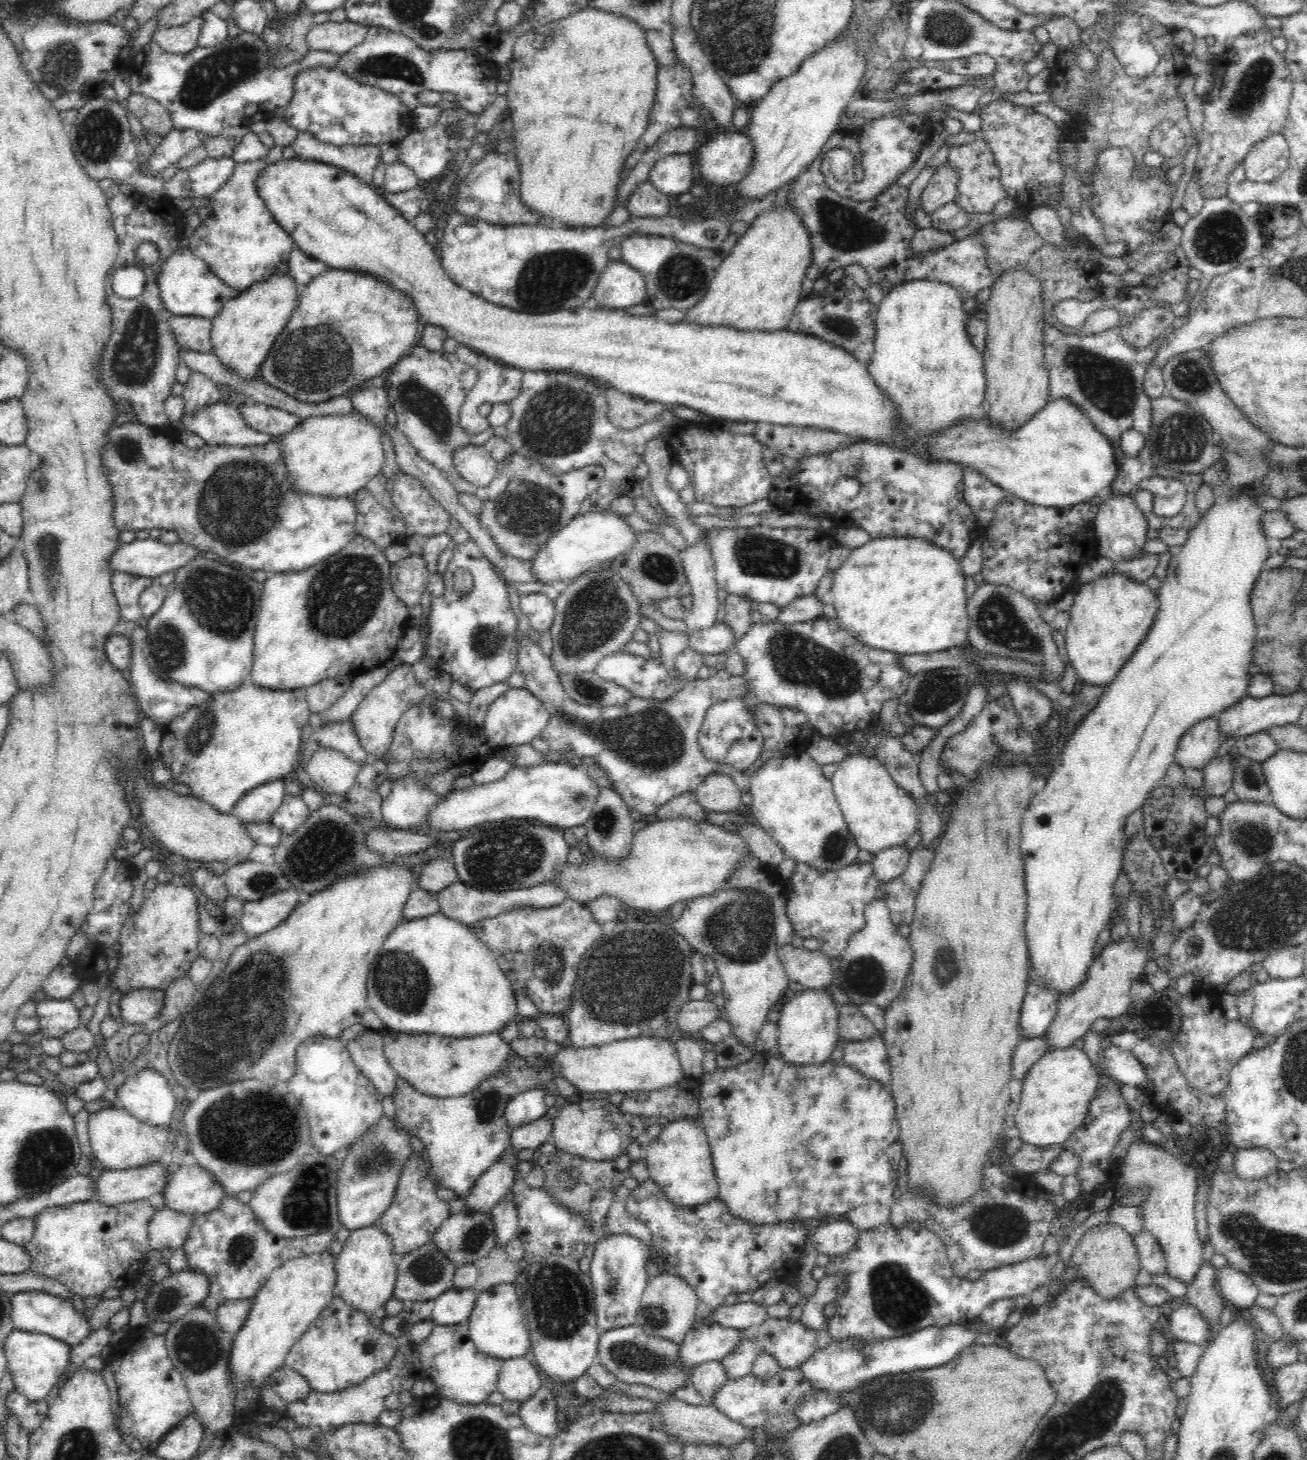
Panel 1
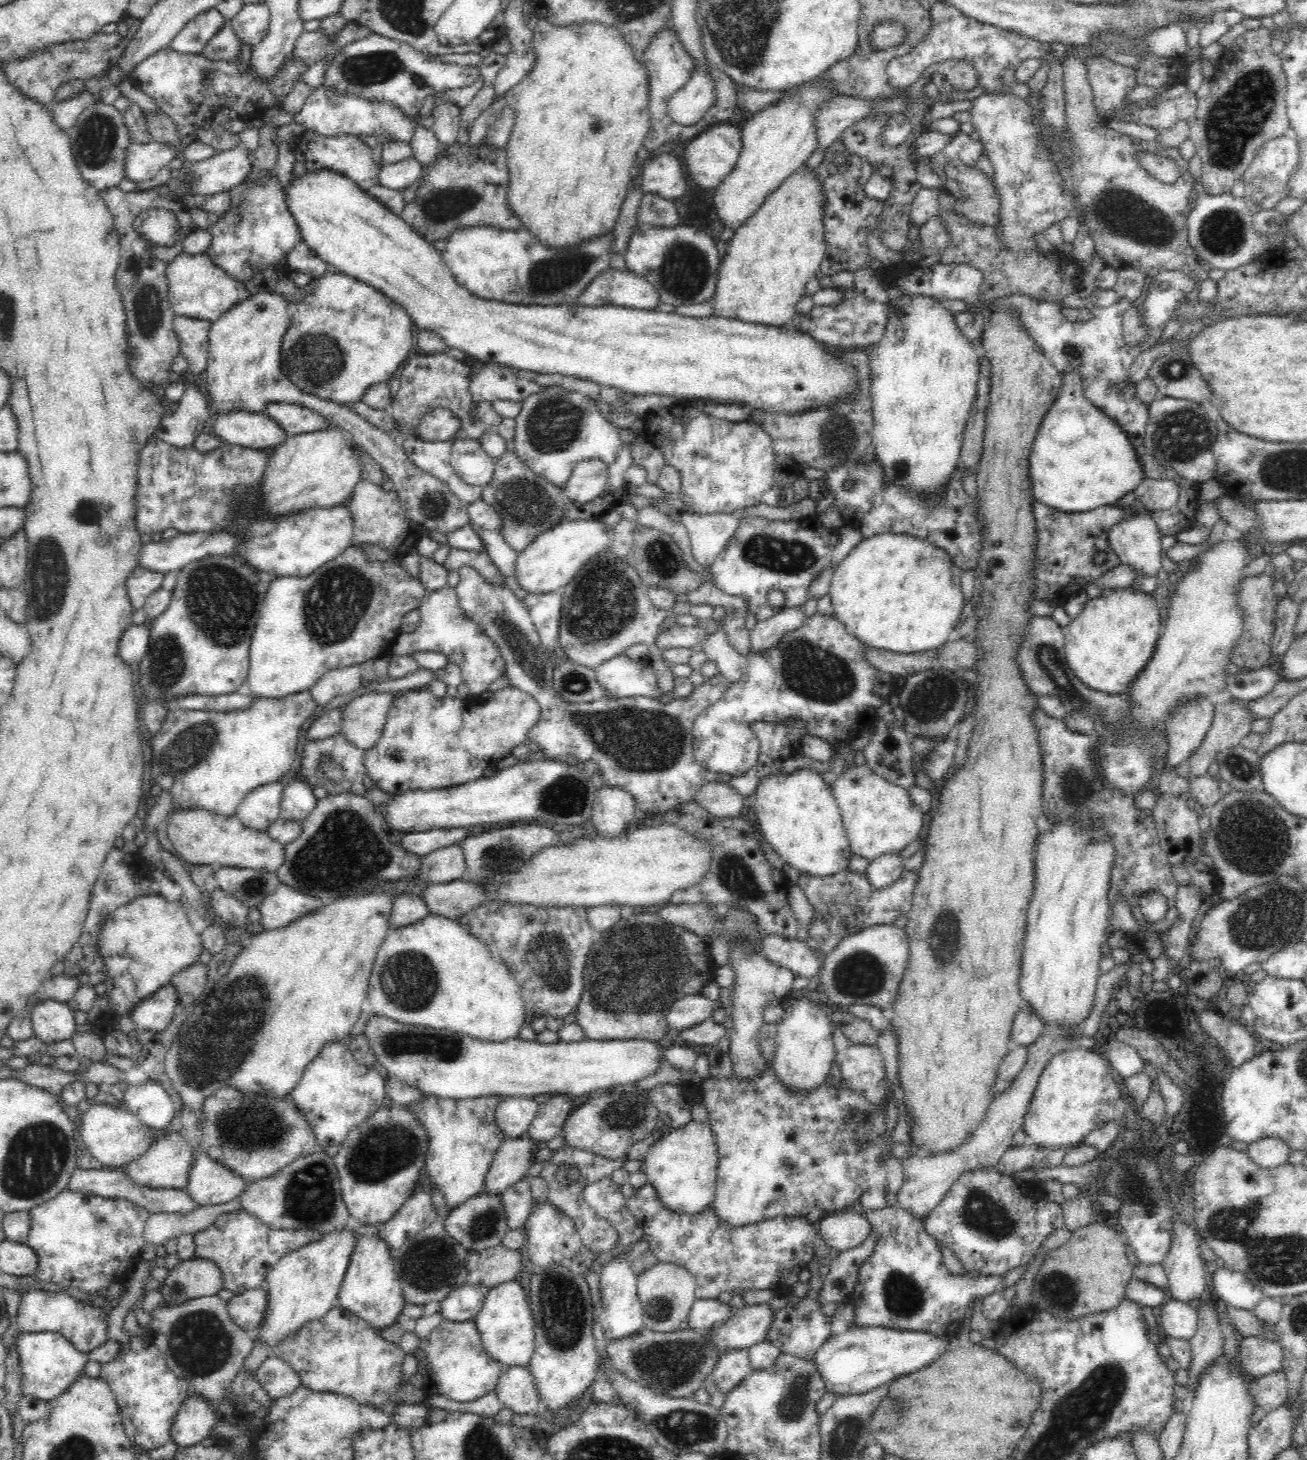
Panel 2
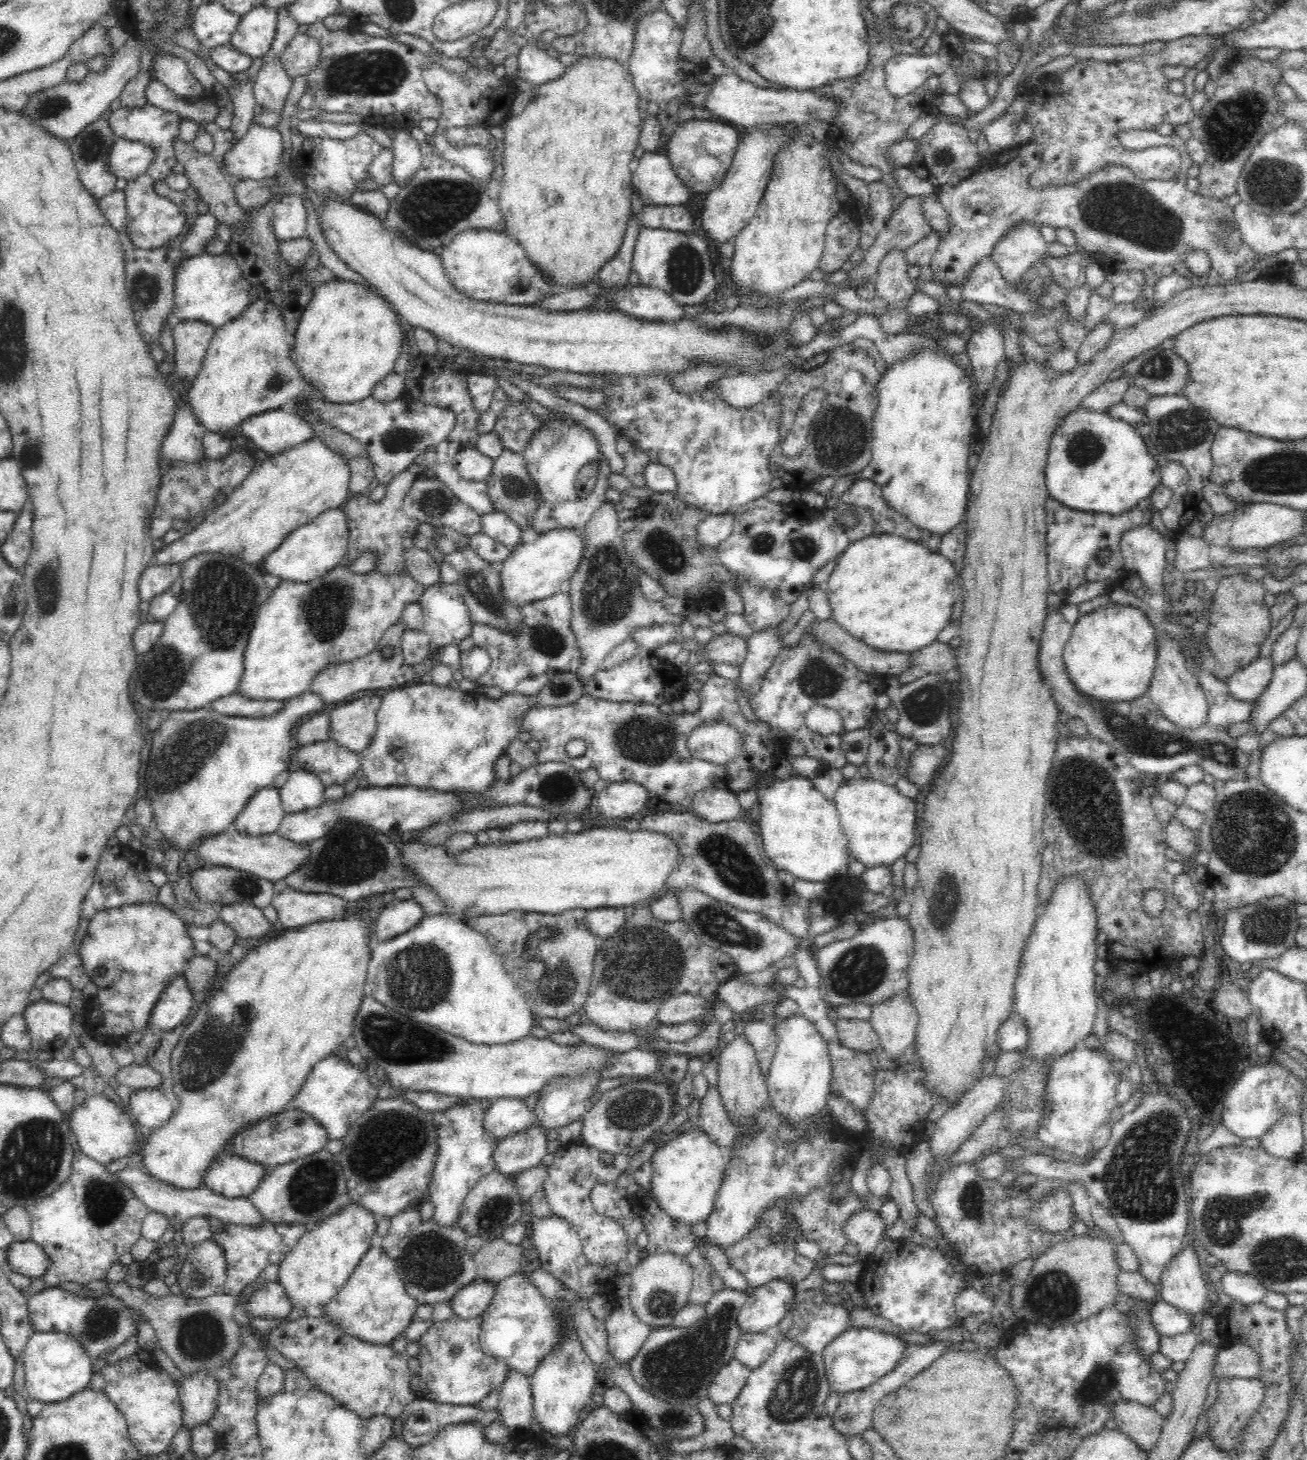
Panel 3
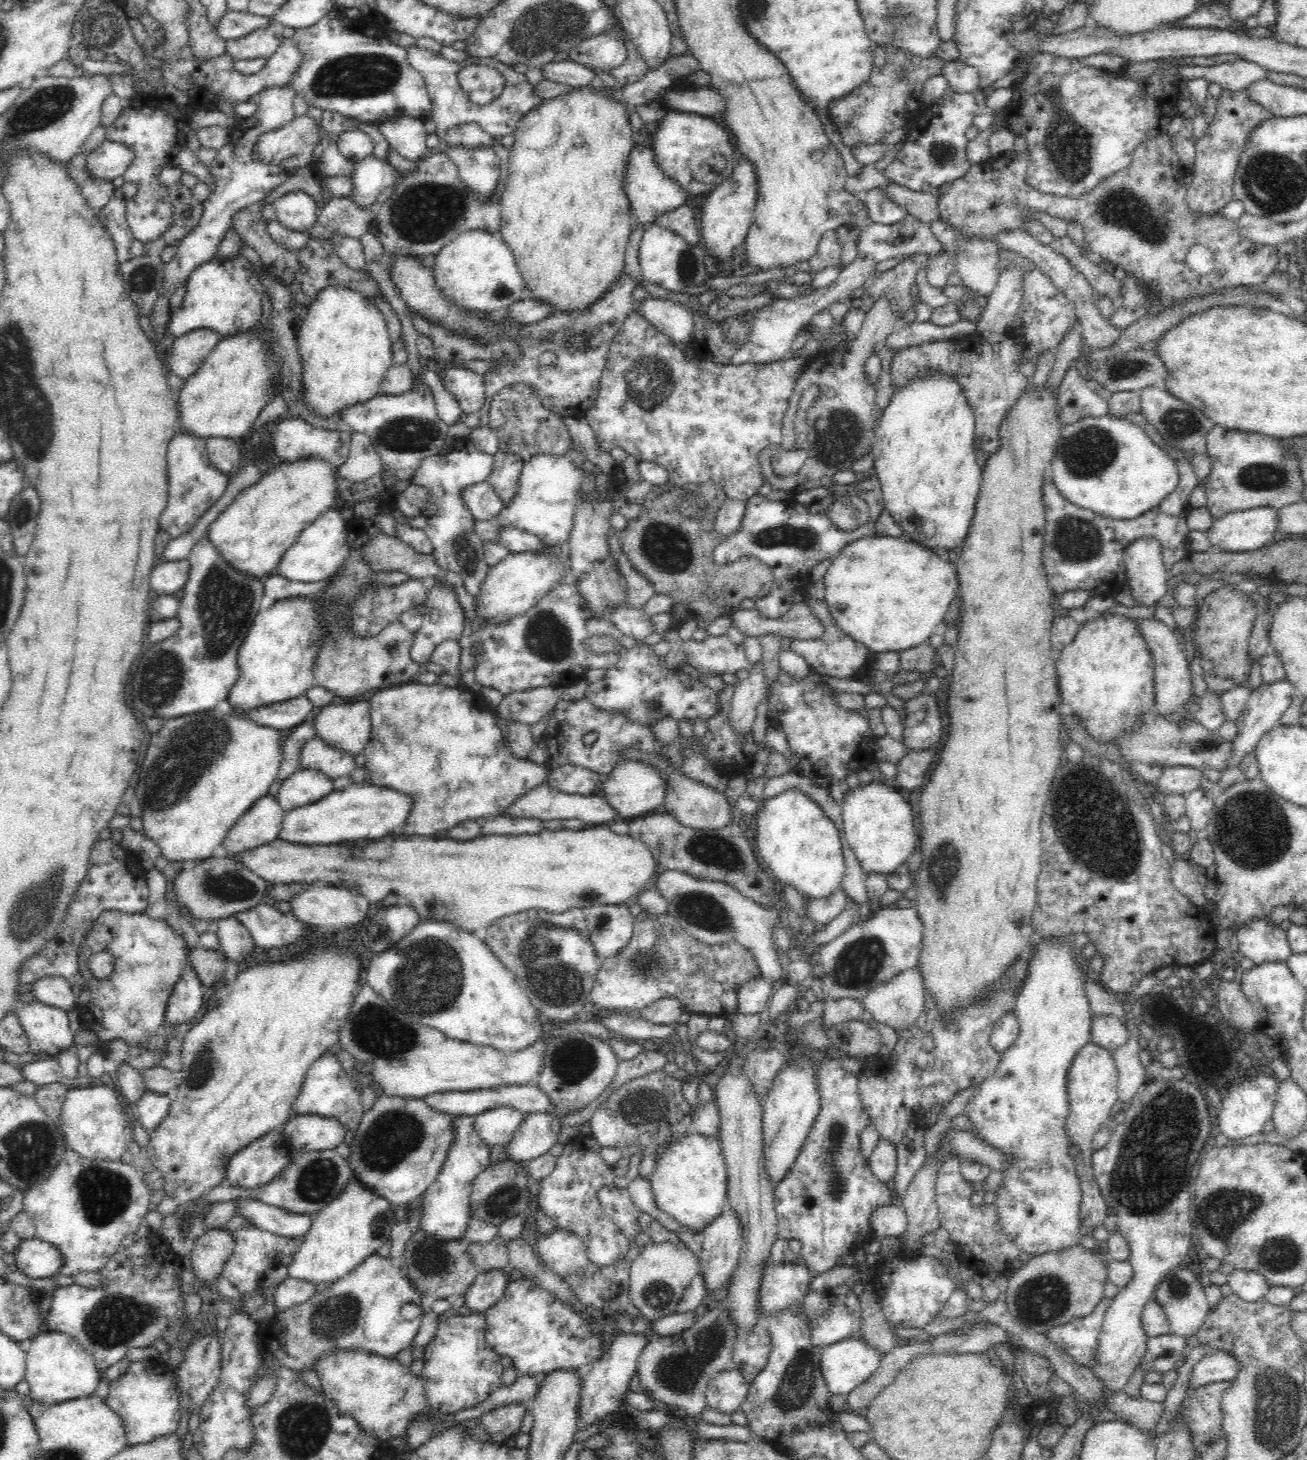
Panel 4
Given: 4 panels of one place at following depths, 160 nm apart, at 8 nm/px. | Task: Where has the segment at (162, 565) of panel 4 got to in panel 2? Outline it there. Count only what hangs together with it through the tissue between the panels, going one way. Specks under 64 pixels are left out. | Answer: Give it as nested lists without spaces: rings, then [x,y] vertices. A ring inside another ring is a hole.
[[[136,567],[126,578],[127,598],[132,609],[138,611],[144,607],[146,598],[154,593],[162,584],[164,573],[154,572],[142,567]]]

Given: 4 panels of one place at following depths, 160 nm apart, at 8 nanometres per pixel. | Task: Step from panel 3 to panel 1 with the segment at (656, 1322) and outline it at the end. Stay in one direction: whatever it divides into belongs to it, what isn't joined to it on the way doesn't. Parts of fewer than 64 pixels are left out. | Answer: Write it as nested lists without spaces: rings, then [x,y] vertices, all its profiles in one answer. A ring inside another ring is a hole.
[[[668,1271],[660,1272],[658,1276],[648,1279],[634,1324],[639,1326],[648,1336],[673,1340],[678,1343],[690,1329],[697,1325],[698,1319],[695,1314],[697,1308],[696,1293],[682,1277],[673,1275]]]

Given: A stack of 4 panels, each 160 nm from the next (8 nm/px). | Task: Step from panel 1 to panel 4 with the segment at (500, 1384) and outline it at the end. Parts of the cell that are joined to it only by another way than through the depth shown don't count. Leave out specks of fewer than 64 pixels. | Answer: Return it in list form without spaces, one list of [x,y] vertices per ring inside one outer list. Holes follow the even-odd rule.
[[[510,1402],[497,1407],[492,1413],[481,1416],[482,1425],[490,1434],[489,1443],[506,1443],[507,1439],[520,1432],[526,1413],[526,1403]]]

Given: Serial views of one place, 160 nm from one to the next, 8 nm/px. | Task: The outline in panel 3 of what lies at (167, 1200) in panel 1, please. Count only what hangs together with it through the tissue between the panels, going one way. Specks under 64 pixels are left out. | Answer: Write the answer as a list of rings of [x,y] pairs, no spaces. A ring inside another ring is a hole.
[[[225,1151],[210,1162],[202,1186],[229,1199],[247,1197],[269,1171],[258,1163]]]

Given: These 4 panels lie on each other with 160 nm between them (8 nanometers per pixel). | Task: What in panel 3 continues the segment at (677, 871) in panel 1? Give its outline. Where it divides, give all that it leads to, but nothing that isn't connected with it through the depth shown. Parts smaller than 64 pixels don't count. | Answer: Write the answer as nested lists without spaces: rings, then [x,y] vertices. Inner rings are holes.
[[[592,828],[592,830],[584,830],[578,834],[558,834],[558,836],[545,836],[538,840],[529,840],[524,842],[517,842],[511,845],[502,845],[502,843],[495,845],[474,845],[467,851],[461,852],[457,855],[448,855],[441,845],[426,846],[418,842],[400,844],[401,855],[403,856],[403,864],[407,868],[411,868],[415,872],[415,879],[425,882],[432,890],[435,890],[439,897],[442,898],[445,904],[445,909],[450,914],[458,916],[460,920],[464,918],[474,918],[478,914],[490,916],[490,914],[506,914],[512,910],[522,910],[524,912],[536,912],[544,914],[560,914],[566,910],[584,909],[592,910],[592,908],[620,908],[620,906],[630,906],[636,902],[648,902],[648,898],[658,897],[664,893],[667,876],[679,865],[681,861],[681,854],[679,848],[674,840],[669,837],[669,834],[662,834],[661,832],[654,832],[653,830],[636,830],[636,832],[626,832],[620,828]]]

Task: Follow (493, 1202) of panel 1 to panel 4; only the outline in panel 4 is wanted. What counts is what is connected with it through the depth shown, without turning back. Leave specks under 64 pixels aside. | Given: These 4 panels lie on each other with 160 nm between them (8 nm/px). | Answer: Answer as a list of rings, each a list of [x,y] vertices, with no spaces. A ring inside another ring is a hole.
[[[526,1113],[522,1124],[504,1148],[507,1159],[526,1164],[547,1153],[560,1134],[559,1117],[554,1113]]]

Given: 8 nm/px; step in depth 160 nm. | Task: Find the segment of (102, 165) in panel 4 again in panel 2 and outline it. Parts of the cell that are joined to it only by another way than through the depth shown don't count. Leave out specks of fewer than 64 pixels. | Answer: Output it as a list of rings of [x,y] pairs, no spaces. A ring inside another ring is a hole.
[[[150,140],[146,144],[130,143],[126,153],[126,178],[144,182],[154,178],[161,168],[168,167],[177,158],[177,150],[169,144]]]

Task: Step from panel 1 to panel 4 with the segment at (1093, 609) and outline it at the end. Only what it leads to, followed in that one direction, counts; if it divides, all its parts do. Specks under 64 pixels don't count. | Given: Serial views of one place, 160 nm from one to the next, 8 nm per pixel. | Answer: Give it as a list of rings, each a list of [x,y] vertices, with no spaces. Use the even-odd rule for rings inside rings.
[[[1110,614],[1093,616],[1079,626],[1076,636],[1070,644],[1057,654],[1055,667],[1059,684],[1061,702],[1067,702],[1073,708],[1085,726],[1086,731],[1096,741],[1110,743],[1121,736],[1123,731],[1130,731],[1138,720],[1138,714],[1144,714],[1154,708],[1154,663],[1137,621],[1125,615]]]

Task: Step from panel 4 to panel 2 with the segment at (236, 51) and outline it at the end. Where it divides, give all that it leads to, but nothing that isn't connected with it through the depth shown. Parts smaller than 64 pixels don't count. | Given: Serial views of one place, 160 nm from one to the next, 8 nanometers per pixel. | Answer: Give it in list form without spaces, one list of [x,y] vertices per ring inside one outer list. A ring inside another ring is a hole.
[[[245,3],[242,9],[230,19],[239,41],[254,47],[264,38],[269,29],[270,12],[263,3]]]

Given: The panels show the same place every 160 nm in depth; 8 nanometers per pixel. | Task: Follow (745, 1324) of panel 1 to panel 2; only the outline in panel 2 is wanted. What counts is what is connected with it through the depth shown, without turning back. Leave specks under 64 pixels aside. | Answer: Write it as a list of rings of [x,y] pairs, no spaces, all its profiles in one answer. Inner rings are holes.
[[[696,1299],[690,1309],[686,1326],[699,1331],[708,1330],[714,1325],[726,1322],[738,1308],[718,1299]]]

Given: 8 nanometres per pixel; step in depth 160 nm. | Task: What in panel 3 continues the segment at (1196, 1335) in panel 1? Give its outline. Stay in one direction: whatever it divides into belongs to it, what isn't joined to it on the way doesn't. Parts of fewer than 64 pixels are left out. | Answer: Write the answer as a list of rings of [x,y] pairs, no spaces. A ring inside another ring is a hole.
[[[1165,1300],[1150,1304],[1149,1313],[1154,1328],[1161,1336],[1174,1336],[1192,1330],[1191,1316]]]

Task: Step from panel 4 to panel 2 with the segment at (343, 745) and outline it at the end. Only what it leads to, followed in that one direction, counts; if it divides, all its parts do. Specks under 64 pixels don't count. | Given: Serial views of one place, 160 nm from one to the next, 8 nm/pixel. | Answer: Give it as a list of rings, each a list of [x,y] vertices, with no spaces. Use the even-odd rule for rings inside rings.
[[[370,690],[351,700],[342,711],[342,735],[362,750],[378,744],[388,711],[398,692]]]

